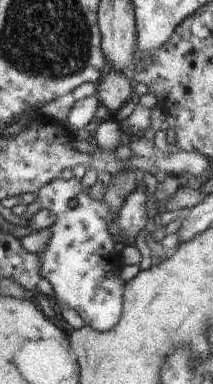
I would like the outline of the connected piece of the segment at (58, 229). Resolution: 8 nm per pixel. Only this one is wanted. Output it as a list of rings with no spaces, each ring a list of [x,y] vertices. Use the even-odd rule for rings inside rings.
[[[61,176],[52,180],[52,182],[48,182],[46,186],[42,186],[40,190],[37,190],[36,201],[40,203],[41,209],[40,210],[48,210],[48,212],[52,212],[52,214],[56,214],[54,216],[54,222],[50,224],[50,236],[48,239],[47,246],[45,250],[38,254],[38,258],[40,258],[40,276],[42,278],[46,278],[52,286],[54,299],[59,301],[60,303],[66,305],[67,307],[71,307],[74,309],[84,320],[85,324],[90,326],[90,328],[94,328],[94,330],[98,330],[98,332],[104,332],[104,330],[112,330],[116,324],[118,324],[118,320],[120,320],[120,316],[122,316],[122,307],[124,304],[124,286],[126,286],[125,282],[121,279],[121,268],[124,266],[124,262],[122,260],[122,256],[120,252],[116,251],[116,243],[113,240],[118,240],[118,238],[114,238],[110,233],[109,226],[111,223],[117,222],[118,216],[116,212],[112,212],[110,210],[110,206],[106,204],[106,202],[102,201],[101,199],[96,199],[91,192],[91,188],[85,188],[82,184],[81,179],[71,178],[67,180],[65,176]]]

